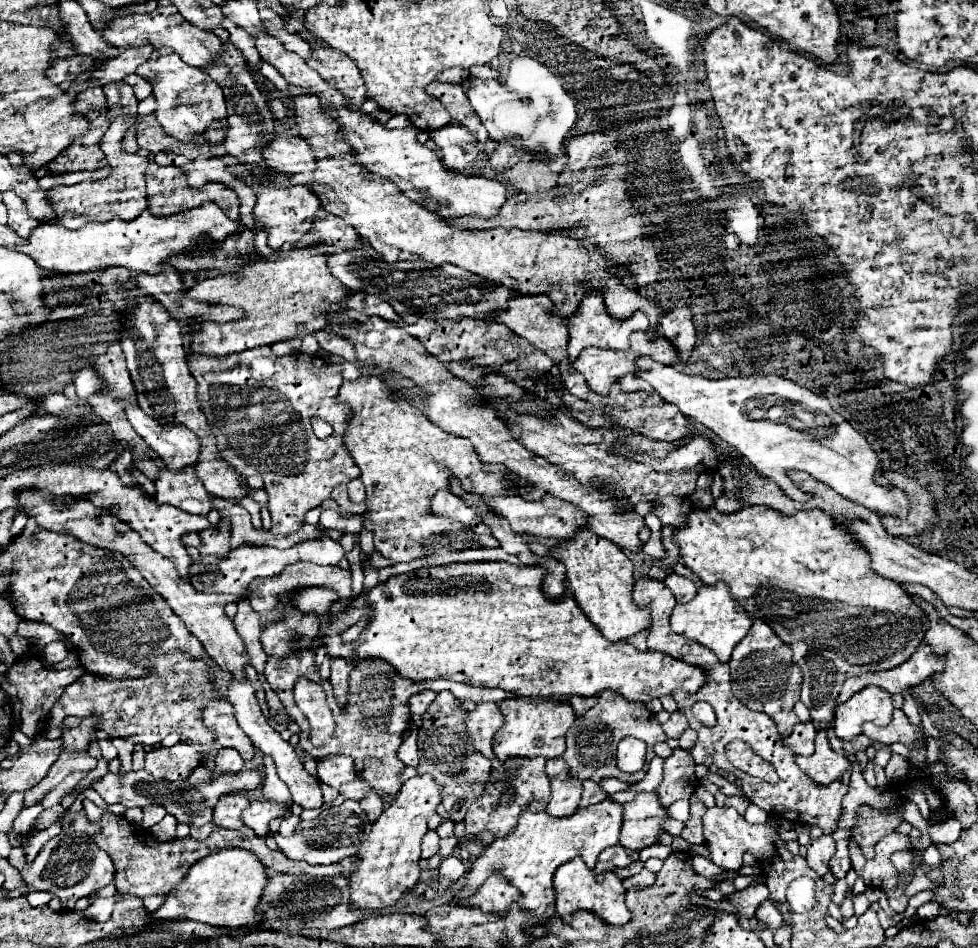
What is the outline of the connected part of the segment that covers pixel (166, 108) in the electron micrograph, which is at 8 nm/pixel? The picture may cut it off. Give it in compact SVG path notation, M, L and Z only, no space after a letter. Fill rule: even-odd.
M177 54L159 56L157 60L147 60L137 68L137 74L153 84L153 96L157 98L157 120L169 136L181 142L191 142L211 124L227 122L227 100L223 88L211 80L211 76L199 68L193 68L181 60Z

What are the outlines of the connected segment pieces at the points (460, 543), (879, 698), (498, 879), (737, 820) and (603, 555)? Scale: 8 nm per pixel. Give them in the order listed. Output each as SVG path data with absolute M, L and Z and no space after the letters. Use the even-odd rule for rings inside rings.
M375 376L345 380L339 388L337 402L351 408L343 442L345 450L359 466L359 478L367 490L369 510L361 514L363 528L373 532L375 548L391 562L431 556L433 552L427 552L427 544L441 534L453 538L453 550L471 548L475 544L473 532L465 530L459 522L431 516L429 498L441 488L447 490L451 476L459 478L467 492L485 496L505 494L503 478L509 478L513 486L527 486L523 480L509 474L503 464L481 464L469 440L441 432L441 428L431 424L409 402L393 396L387 384Z
M869 686L861 692L853 694L845 704L839 704L835 710L835 734L843 740L853 740L857 734L861 734L863 722L875 722L877 726L887 726L891 722L895 706L891 700L891 694Z
M493 872L493 876L489 876L485 884L481 884L481 888L477 888L473 896L469 896L469 900L457 900L459 906L475 906L481 912L495 912L501 918L509 912L511 904L515 902L517 888L513 888L513 884L509 884L501 876L501 872Z
M719 806L709 808L703 816L703 828L705 828L705 842L709 844L711 860L723 870L739 870L745 852L751 852L755 860L761 860L775 854L775 850L783 848L783 840L779 838L773 826L749 824L735 808L719 808Z
M579 528L571 538L561 542L555 548L545 548L543 544L531 540L529 550L557 558L567 568L567 588L573 592L579 608L585 616L599 628L607 640L627 640L627 636L637 634L643 628L649 628L649 608L637 608L631 598L633 590L633 564L623 554L617 544L595 536L587 528Z

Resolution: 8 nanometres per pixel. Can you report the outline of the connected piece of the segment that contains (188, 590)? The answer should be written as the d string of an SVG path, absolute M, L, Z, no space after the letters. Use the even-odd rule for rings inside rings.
M25 488L25 492L19 494L19 500L21 500L21 506L19 510L27 512L29 516L35 518L35 522L41 526L41 528L47 528L47 530L55 530L55 532L67 532L67 534L73 534L75 538L87 542L87 544L93 544L97 548L109 548L109 550L117 550L121 552L123 556L127 556L131 560L131 564L145 576L145 580L151 584L151 588L163 596L167 600L167 604L171 606L171 610L187 624L189 632L193 636L197 636L201 640L201 644L205 646L207 654L227 672L233 672L239 680L245 676L245 670L243 666L249 664L249 656L245 652L245 644L243 640L239 638L239 634L235 632L235 626L233 622L225 616L223 608L225 604L229 602L237 602L239 598L237 596L229 596L229 594L205 594L205 592L197 592L191 584L183 582L173 566L171 560L167 560L165 556L161 556L159 552L155 552L153 548L149 548L149 544L145 544L137 532L133 532L125 522L121 522L117 516L93 506L91 502L83 500L83 502L75 502L73 506L65 508L65 510L59 510L53 506L51 502L51 496L43 496L43 494L37 494L37 492L29 492ZM103 514L103 520L97 522L95 516Z

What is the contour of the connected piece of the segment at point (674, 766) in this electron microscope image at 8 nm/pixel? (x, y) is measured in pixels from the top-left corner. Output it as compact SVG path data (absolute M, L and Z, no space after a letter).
M675 748L669 758L665 758L665 772L663 782L657 788L657 796L665 808L669 808L675 800L691 798L697 790L697 776L695 776L695 762L689 750Z

